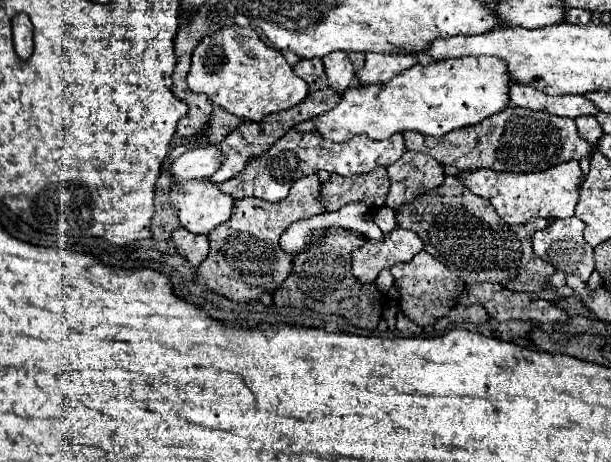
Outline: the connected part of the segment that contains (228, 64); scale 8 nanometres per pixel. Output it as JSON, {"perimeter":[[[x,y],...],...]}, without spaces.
{"perimeter":[[[231,26],[203,38],[193,52],[187,84],[193,92],[207,94],[213,104],[253,122],[263,120],[271,112],[287,110],[307,96],[307,82],[295,76],[283,54],[277,48],[267,46],[251,26]]]}

